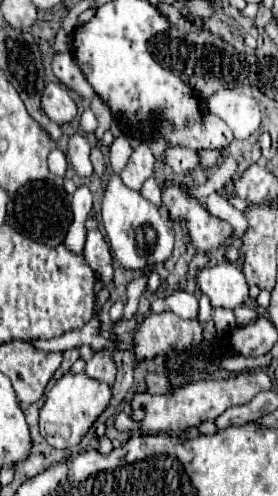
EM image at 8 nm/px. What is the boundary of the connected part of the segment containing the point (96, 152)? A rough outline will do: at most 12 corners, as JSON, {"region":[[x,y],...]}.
{"region":[[97,142],[91,146],[91,164],[97,176],[105,174],[105,158]]}

